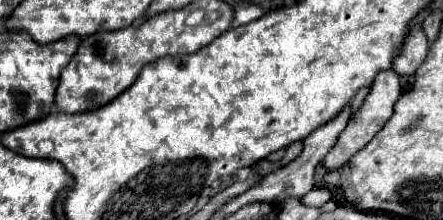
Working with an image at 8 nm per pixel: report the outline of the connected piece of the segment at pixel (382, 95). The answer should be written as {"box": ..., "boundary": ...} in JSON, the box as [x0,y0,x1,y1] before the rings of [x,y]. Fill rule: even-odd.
{"box":[322,69,400,169],"boundary":[[[392,69],[378,73],[372,87],[370,87],[370,93],[368,93],[368,97],[366,97],[366,101],[364,101],[364,105],[360,109],[360,113],[356,115],[356,119],[348,121],[348,127],[338,137],[338,141],[330,149],[330,153],[322,159],[322,165],[328,167],[328,169],[340,169],[346,161],[350,161],[350,157],[354,157],[354,153],[358,153],[358,149],[362,149],[380,131],[380,125],[386,125],[386,121],[392,117],[392,111],[394,111],[394,105],[396,105],[398,97],[400,97],[398,75]]]}

